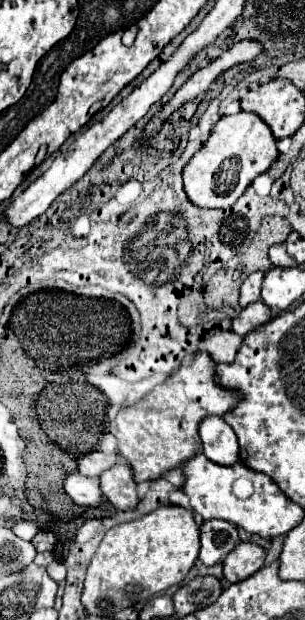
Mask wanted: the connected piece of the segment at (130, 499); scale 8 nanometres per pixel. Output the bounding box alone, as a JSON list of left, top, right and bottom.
[100,462,140,510]

